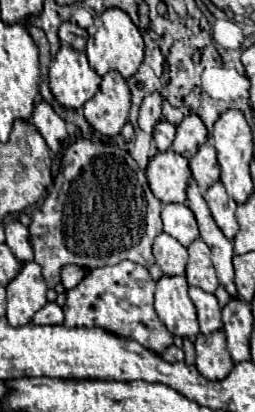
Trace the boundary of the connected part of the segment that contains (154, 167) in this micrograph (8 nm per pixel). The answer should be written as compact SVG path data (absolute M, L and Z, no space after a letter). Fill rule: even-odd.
M173 150L159 152L147 166L147 180L151 192L163 204L183 204L187 200L185 188L191 180L189 164Z

